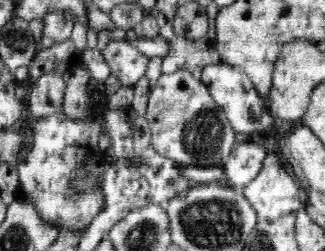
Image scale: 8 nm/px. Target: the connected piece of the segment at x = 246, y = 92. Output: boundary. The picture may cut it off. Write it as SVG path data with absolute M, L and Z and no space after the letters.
M223 62L206 65L202 69L201 81L207 86L216 104L225 111L231 127L243 138L247 138L254 131L269 130L271 127L288 132L302 125L302 119L285 122L285 120L272 116L268 111L267 100L258 94L251 78L241 68Z

